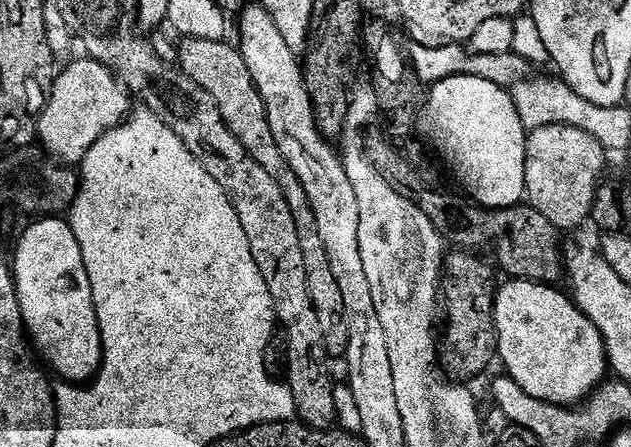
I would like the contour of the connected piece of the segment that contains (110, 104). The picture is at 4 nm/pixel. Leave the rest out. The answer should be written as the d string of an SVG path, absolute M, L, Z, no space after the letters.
M71 59L66 69L54 78L54 89L38 119L38 140L46 147L47 157L66 166L78 163L94 148L105 132L113 133L131 115L132 97L118 77L99 60Z

